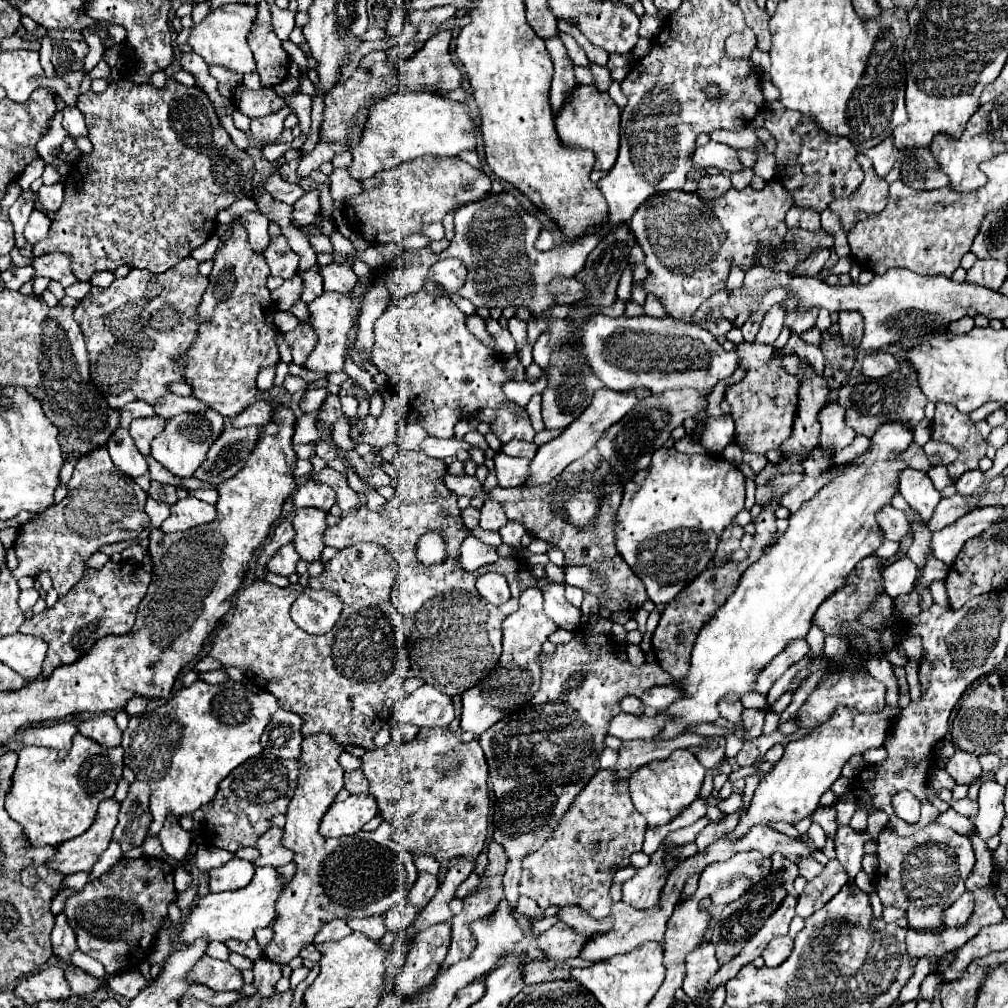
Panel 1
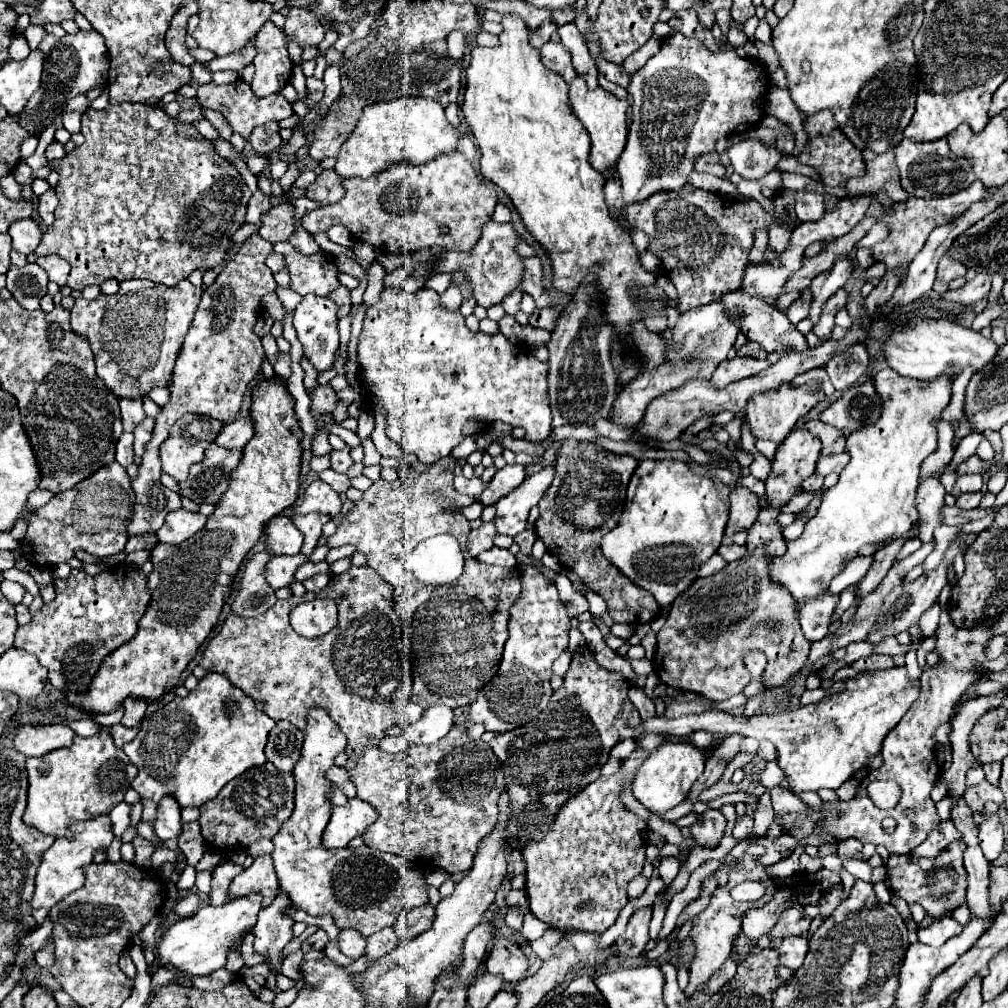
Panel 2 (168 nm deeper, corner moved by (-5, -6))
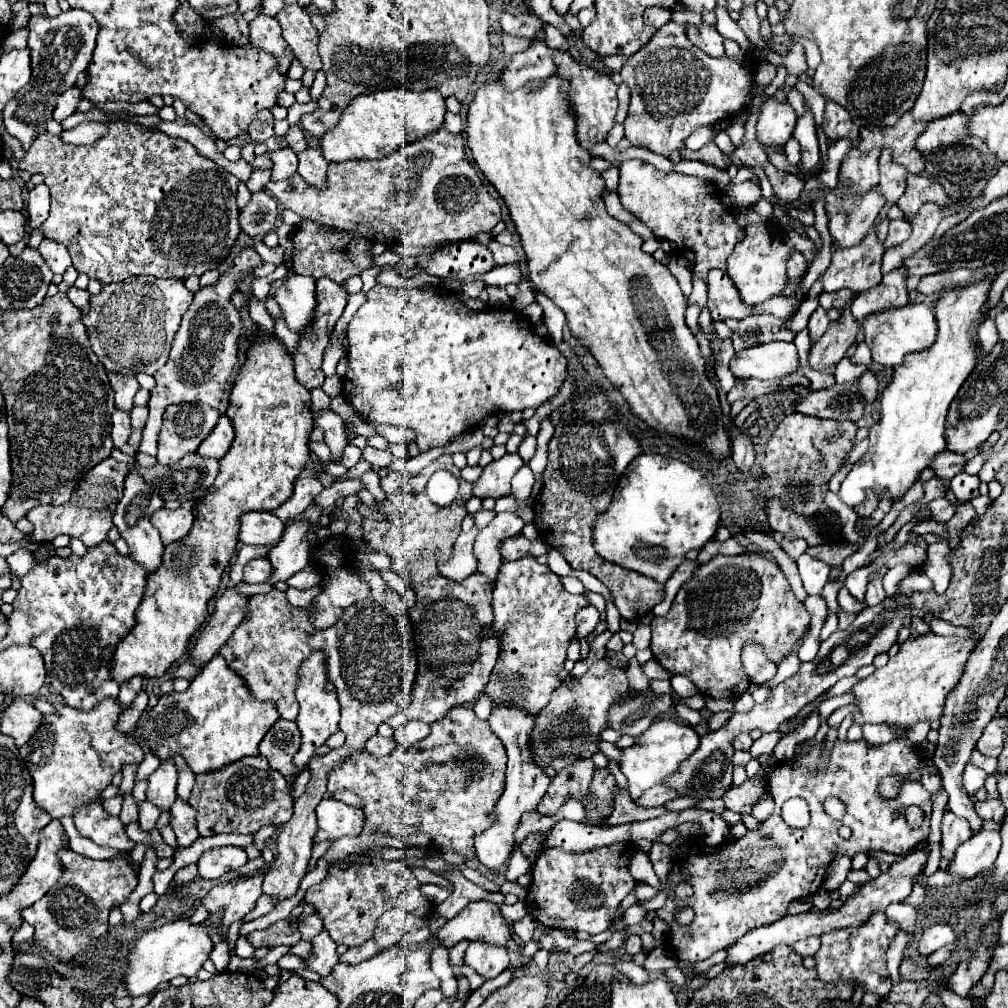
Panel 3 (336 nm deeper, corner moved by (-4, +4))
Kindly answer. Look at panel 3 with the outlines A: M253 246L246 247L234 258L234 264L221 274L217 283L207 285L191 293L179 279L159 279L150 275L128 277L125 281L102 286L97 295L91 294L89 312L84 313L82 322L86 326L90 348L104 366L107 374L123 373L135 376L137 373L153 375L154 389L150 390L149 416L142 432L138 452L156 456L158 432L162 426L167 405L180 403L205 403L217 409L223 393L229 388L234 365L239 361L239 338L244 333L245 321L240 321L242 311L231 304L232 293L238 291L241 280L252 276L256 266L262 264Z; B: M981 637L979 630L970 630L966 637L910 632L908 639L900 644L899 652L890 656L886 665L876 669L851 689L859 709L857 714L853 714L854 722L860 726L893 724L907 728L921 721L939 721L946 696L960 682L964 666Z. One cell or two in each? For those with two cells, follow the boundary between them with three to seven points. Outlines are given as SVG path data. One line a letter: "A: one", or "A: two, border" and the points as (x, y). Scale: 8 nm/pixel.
A: two, border (193, 294), (192, 300), (181, 316), (165, 362), (152, 374)
B: one

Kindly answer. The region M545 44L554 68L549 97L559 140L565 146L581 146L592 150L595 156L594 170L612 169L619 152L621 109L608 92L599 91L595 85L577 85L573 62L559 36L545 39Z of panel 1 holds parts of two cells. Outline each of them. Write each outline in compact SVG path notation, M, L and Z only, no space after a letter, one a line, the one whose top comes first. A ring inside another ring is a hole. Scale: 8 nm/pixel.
M560 37L545 39L546 49L553 62L554 75L549 91L550 104L553 112L559 112L568 103L570 92L577 88L571 61Z
M577 85L570 92L568 103L559 112L555 112L555 126L562 144L569 147L586 147L595 156L594 170L612 169L619 152L621 134L621 109L610 98L608 92L602 92L595 85Z

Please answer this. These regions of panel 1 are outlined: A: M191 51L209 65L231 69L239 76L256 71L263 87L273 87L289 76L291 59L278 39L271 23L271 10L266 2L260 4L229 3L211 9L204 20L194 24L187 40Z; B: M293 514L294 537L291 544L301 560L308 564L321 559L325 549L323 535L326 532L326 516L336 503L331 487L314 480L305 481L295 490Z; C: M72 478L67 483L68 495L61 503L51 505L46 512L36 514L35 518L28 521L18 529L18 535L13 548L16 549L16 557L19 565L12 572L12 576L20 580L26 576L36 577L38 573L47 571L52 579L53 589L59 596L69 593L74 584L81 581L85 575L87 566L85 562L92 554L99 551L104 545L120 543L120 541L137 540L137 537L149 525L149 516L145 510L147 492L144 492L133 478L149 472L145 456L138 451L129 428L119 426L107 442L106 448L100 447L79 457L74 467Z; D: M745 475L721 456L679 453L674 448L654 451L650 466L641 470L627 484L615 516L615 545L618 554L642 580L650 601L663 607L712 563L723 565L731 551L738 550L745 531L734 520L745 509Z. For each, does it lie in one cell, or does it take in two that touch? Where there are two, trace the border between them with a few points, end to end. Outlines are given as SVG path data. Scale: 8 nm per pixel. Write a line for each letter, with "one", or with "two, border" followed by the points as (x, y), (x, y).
A: two, border (257, 5), (254, 23), (247, 37), (247, 43), (255, 63), (255, 70)
B: two, border (295, 508), (311, 506), (324, 510), (327, 513)
C: two, border (105, 449), (113, 465), (119, 471), (132, 478)
D: two, border (733, 520), (719, 536), (714, 550), (714, 557)

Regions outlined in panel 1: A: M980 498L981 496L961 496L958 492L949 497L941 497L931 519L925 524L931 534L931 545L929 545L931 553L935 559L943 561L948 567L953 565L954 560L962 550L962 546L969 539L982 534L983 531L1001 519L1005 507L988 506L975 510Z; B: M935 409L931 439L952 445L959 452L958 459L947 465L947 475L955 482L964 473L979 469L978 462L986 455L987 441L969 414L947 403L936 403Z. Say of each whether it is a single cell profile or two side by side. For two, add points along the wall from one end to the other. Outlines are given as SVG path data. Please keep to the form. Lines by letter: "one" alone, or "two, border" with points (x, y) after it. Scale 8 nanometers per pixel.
A: two, border (973, 509), (952, 522), (931, 534)
B: one

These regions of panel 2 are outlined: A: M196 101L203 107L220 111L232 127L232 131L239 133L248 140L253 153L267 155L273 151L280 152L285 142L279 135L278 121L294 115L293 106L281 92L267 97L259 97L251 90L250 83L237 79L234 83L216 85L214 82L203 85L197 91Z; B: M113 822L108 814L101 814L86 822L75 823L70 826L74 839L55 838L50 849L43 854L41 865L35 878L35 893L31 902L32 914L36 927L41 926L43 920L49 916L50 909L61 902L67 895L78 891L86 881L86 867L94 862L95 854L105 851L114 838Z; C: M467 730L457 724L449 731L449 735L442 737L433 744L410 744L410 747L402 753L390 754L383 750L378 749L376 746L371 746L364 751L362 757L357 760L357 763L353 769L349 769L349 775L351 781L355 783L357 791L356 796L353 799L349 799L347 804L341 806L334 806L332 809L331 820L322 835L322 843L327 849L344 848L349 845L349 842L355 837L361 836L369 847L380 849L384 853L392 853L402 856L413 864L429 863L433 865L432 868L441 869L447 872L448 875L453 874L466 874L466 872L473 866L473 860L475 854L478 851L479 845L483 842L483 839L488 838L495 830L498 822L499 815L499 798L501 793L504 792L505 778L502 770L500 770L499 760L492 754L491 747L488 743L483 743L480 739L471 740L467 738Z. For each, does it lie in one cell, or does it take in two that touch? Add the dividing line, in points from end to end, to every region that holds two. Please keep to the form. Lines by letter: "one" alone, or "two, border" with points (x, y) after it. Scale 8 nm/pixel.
A: two, border (277, 122), (271, 120), (258, 124), (251, 131), (248, 140)
B: one
C: two, border (355, 796), (366, 800), (378, 812), (377, 817), (362, 834)

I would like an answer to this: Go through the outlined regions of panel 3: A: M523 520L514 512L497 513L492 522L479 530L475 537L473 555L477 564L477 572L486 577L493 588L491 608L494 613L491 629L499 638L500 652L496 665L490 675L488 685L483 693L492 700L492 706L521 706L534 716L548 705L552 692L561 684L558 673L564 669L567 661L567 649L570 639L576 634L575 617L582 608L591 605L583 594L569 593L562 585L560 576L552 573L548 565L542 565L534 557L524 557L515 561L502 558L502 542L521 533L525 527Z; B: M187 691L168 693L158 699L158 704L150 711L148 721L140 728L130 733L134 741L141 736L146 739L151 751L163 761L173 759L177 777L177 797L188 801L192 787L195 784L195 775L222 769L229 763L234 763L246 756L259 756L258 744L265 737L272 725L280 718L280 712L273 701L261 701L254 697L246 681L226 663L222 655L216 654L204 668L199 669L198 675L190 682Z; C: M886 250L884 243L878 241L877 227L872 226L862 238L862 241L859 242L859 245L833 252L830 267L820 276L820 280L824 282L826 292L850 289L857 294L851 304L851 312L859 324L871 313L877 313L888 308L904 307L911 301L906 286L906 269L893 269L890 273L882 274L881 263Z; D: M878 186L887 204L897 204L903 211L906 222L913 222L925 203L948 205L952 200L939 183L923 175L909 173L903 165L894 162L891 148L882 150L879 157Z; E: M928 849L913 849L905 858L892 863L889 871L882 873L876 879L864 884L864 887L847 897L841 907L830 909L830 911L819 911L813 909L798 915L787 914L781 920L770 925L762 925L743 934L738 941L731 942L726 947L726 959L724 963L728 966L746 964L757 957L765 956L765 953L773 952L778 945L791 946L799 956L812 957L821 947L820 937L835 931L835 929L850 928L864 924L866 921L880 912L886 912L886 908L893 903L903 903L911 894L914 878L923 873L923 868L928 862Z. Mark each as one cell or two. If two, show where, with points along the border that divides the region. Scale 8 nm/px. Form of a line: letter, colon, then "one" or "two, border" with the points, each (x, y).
A: two, border (504, 559), (497, 572), (494, 587)
B: two, border (170, 758), (175, 753), (178, 753), (195, 774)
C: two, border (883, 274), (879, 283), (856, 293)
D: two, border (909, 173), (906, 176), (904, 191), (896, 201), (897, 203)
E: two, border (819, 937), (815, 935), (808, 936), (790, 945)

